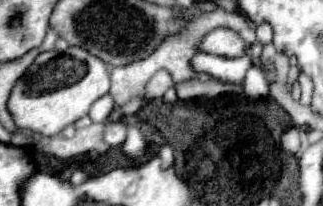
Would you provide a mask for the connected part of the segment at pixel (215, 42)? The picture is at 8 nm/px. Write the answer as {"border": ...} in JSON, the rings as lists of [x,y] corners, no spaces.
{"border":[[[213,29],[209,31],[201,43],[199,43],[199,51],[201,53],[211,53],[211,55],[219,55],[219,57],[243,57],[247,53],[249,45],[241,39],[241,35],[233,29]]]}

